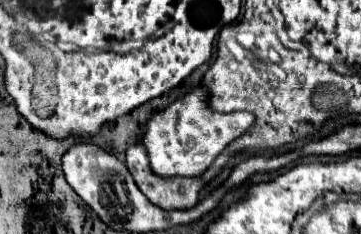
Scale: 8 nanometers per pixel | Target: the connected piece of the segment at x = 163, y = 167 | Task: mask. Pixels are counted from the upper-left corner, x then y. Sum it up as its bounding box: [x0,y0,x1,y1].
[144,89,252,177]

